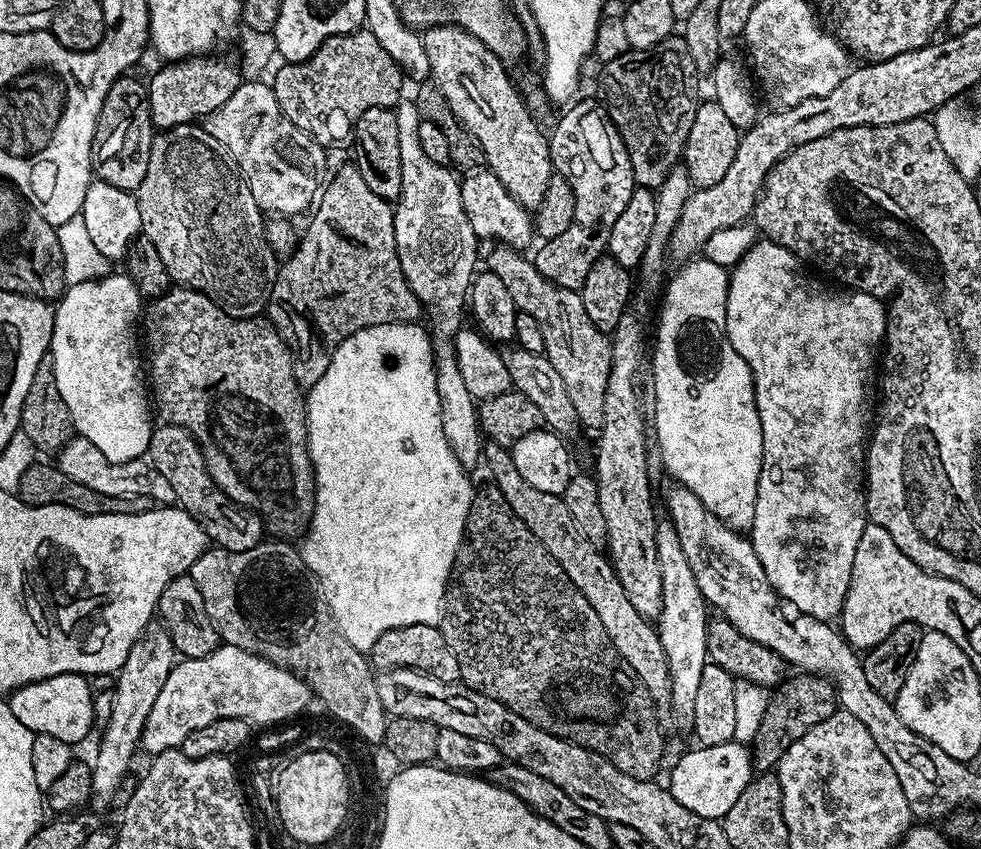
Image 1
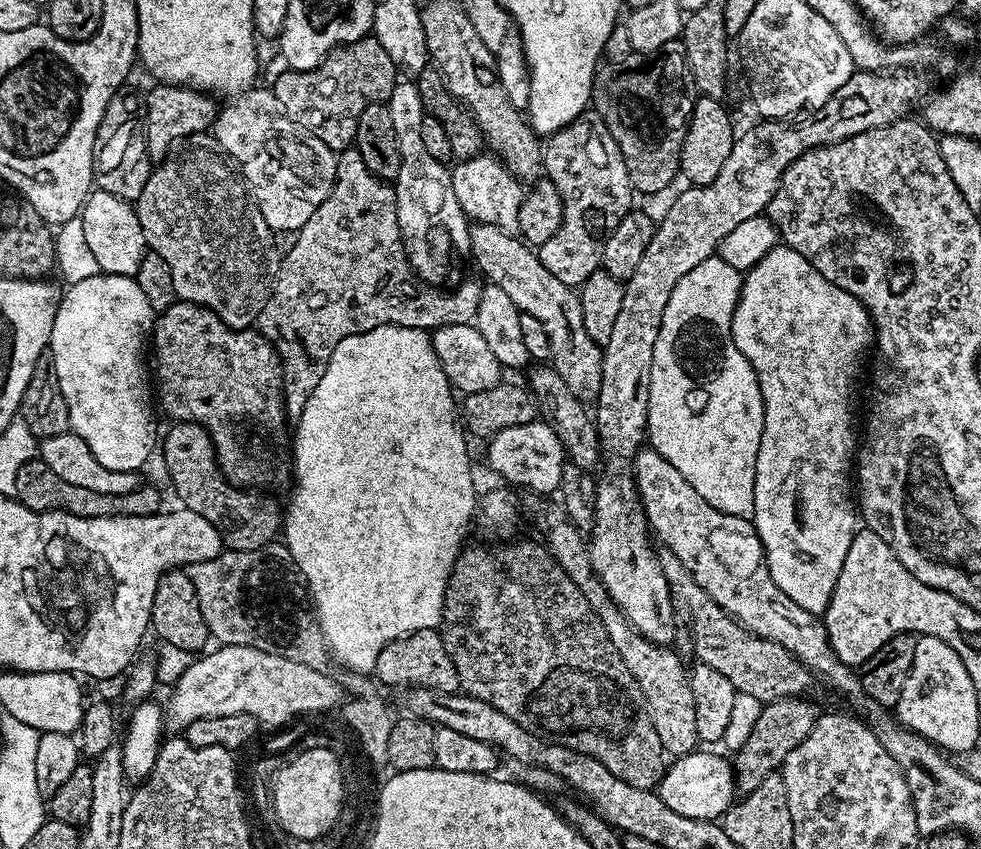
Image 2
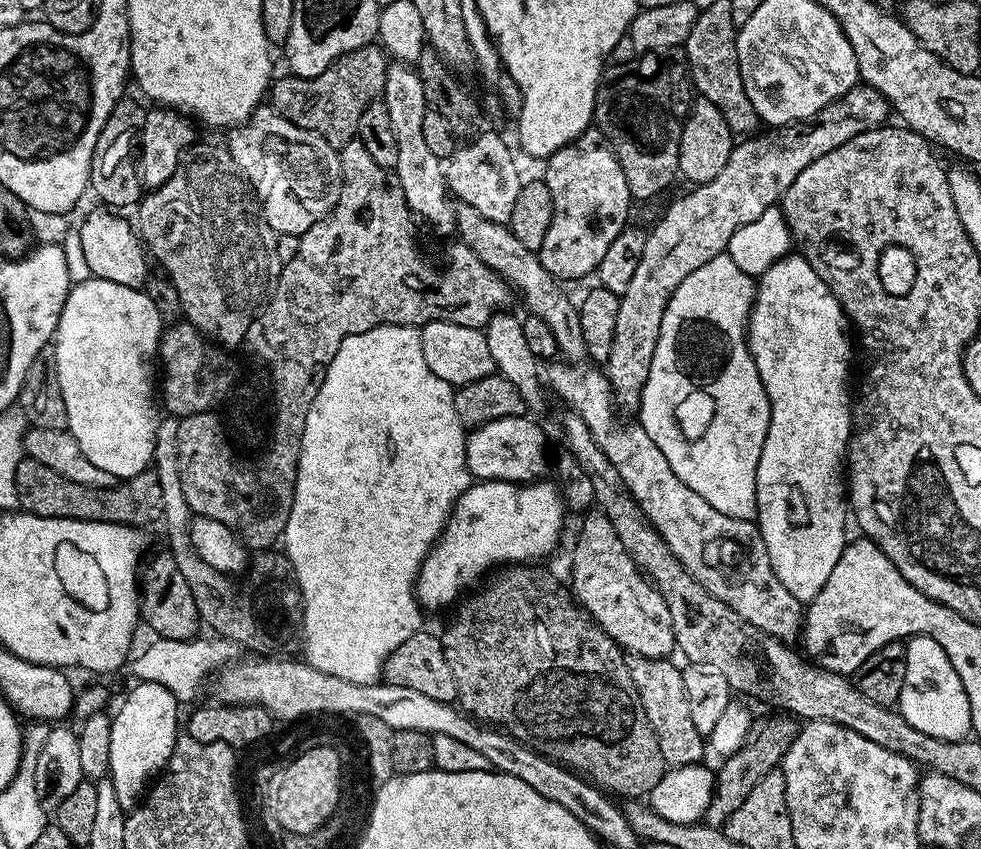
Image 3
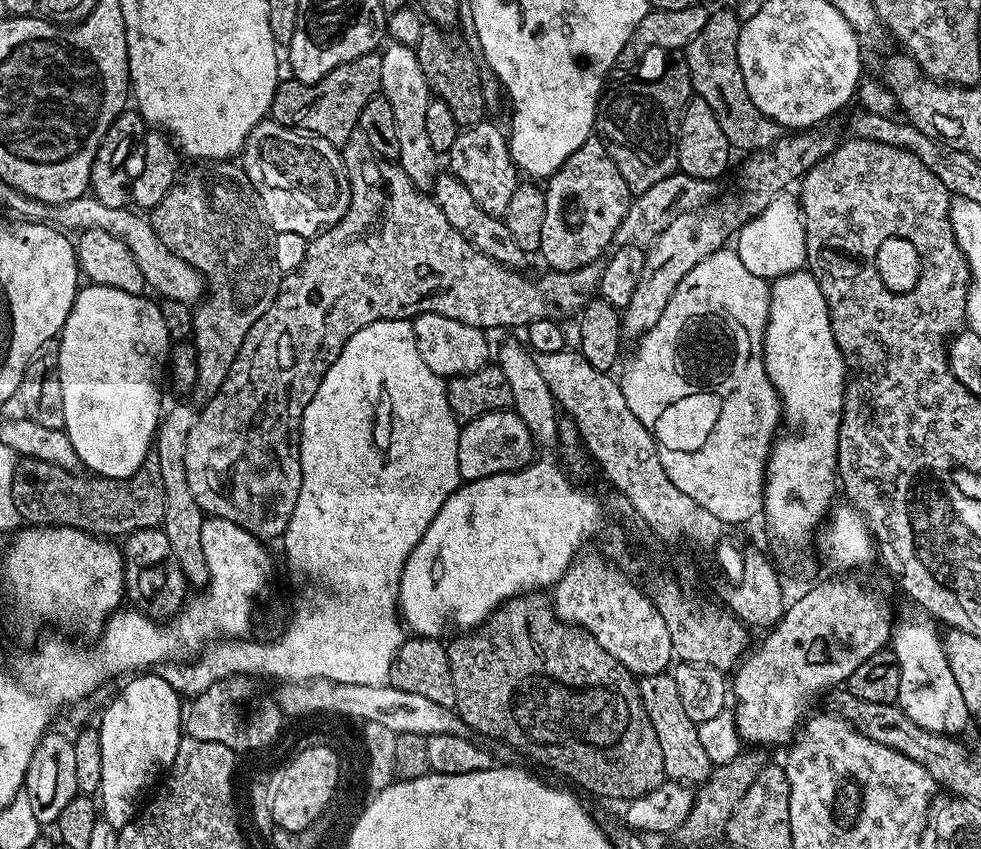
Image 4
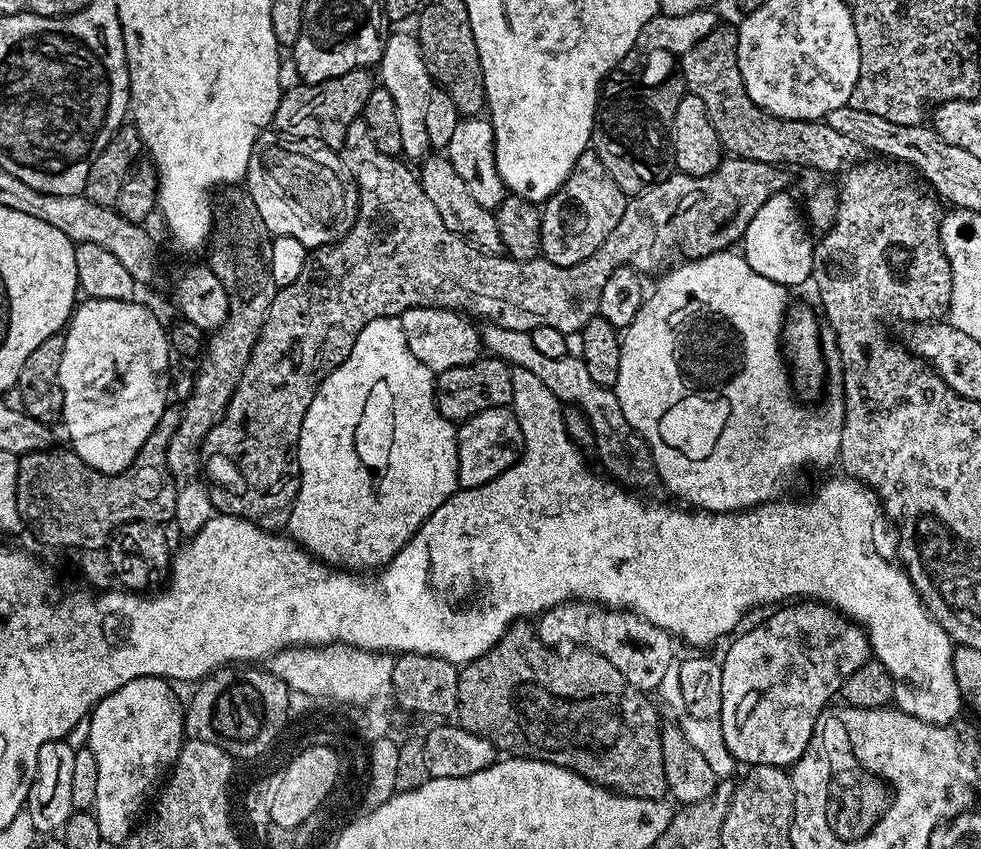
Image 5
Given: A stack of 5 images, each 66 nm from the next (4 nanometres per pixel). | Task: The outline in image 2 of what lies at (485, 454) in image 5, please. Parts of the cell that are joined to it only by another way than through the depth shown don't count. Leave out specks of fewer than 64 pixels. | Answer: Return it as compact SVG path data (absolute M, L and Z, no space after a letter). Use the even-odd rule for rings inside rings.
M537 418L526 426L510 426L510 430L502 430L487 444L488 464L502 479L537 494L552 494L559 489L566 463L564 447L558 442L558 434L543 420Z

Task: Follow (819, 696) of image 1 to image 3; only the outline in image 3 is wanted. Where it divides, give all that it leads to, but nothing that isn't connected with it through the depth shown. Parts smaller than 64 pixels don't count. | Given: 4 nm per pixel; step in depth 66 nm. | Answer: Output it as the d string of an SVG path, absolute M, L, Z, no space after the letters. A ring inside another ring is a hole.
M776 715L780 716L772 716L769 720L757 719L746 734L742 746L738 746L734 754L723 757L721 764L724 765L721 766L720 772L718 768L715 773L716 789L712 791L712 801L704 814L703 823L712 828L723 826L730 814L734 814L734 810L738 810L738 806L746 802L750 790L754 790L754 785L758 783L758 778L762 778L768 772L777 771L783 765L786 750L790 750L796 737L798 724L791 715Z

